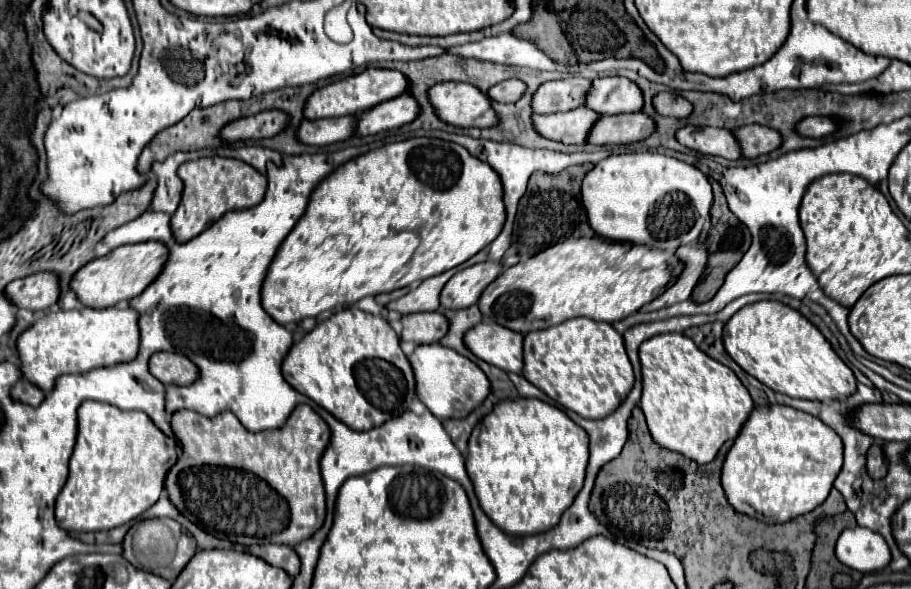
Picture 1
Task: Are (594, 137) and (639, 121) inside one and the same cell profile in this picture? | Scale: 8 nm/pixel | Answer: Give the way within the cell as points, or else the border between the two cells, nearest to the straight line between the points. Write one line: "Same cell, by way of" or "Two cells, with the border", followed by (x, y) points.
Same cell, by way of (617, 130)

